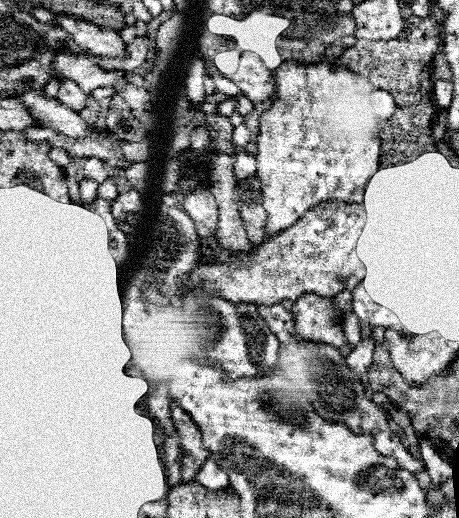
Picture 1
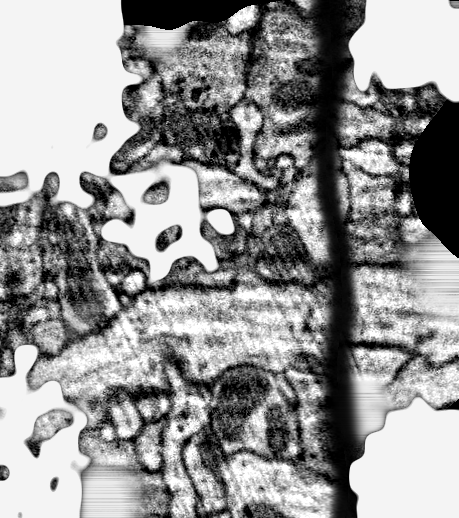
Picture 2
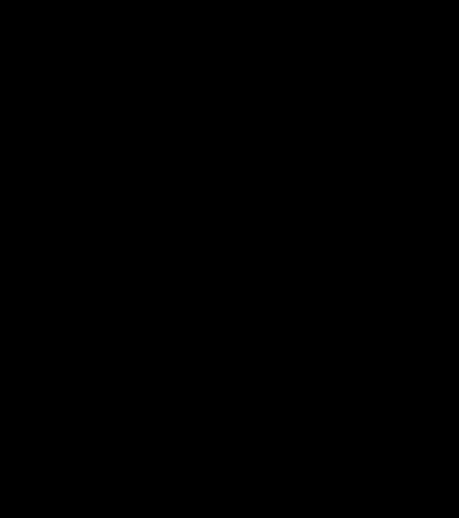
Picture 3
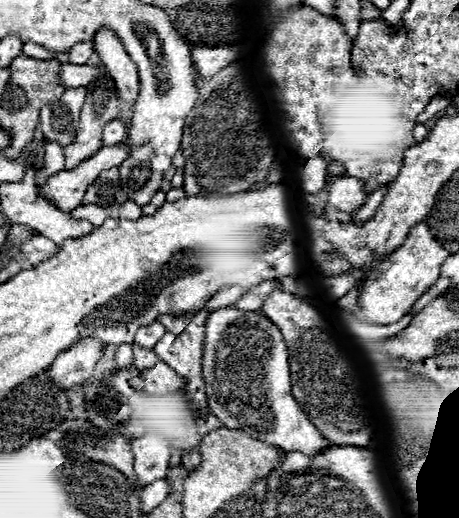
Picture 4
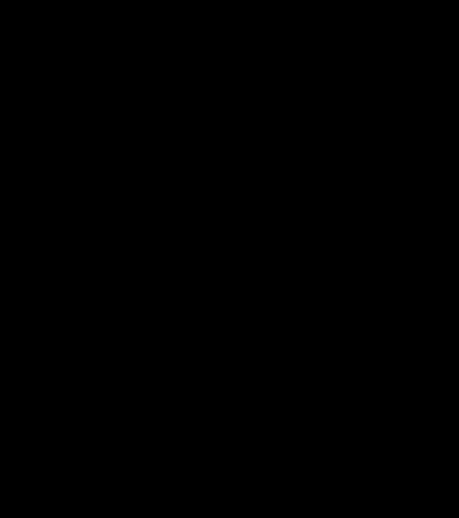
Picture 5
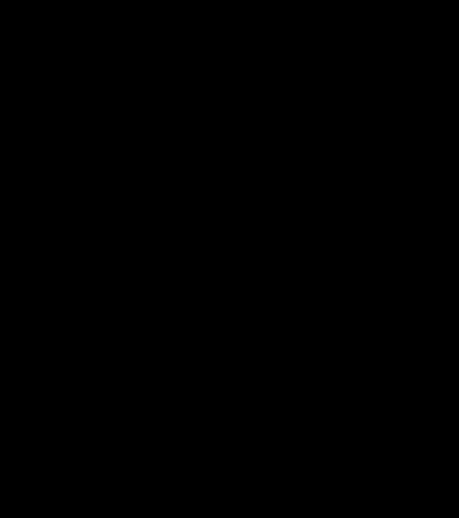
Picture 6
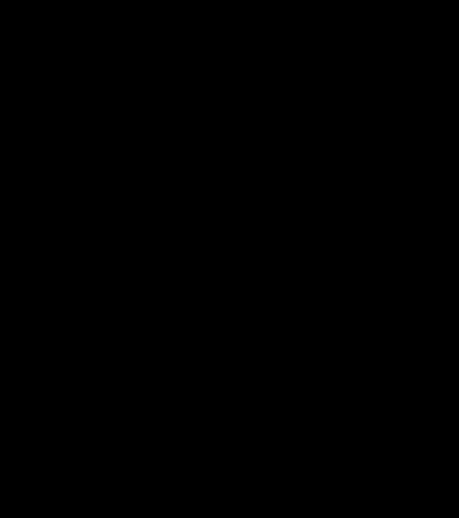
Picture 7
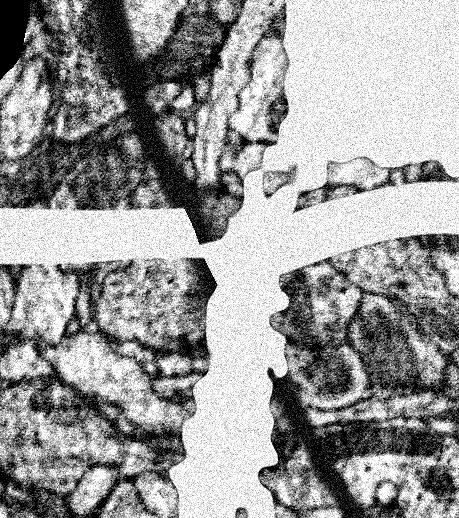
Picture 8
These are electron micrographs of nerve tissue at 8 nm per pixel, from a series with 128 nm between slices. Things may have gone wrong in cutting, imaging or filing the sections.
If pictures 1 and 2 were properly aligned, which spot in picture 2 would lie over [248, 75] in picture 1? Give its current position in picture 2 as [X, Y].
[297, 140]

